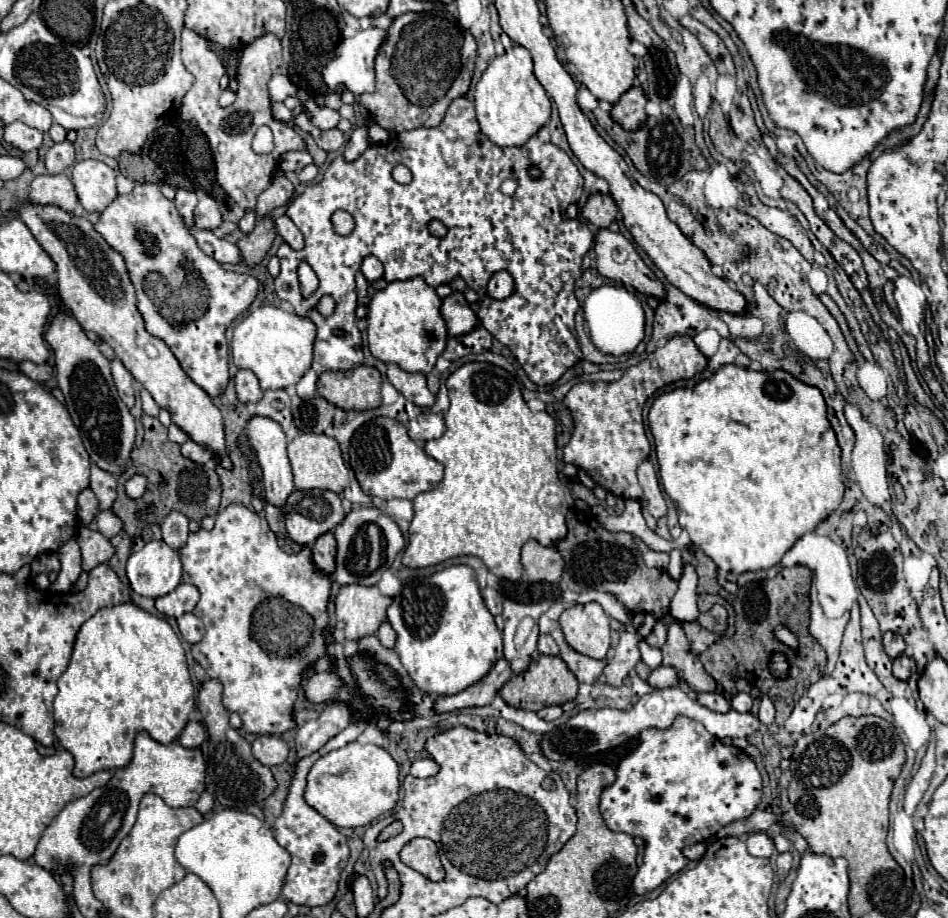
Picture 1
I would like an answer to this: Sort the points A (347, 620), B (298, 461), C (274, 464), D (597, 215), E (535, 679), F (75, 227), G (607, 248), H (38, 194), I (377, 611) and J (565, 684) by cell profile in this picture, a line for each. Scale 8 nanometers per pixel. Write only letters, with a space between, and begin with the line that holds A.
A I
B
C
D
E J
F
G
H

